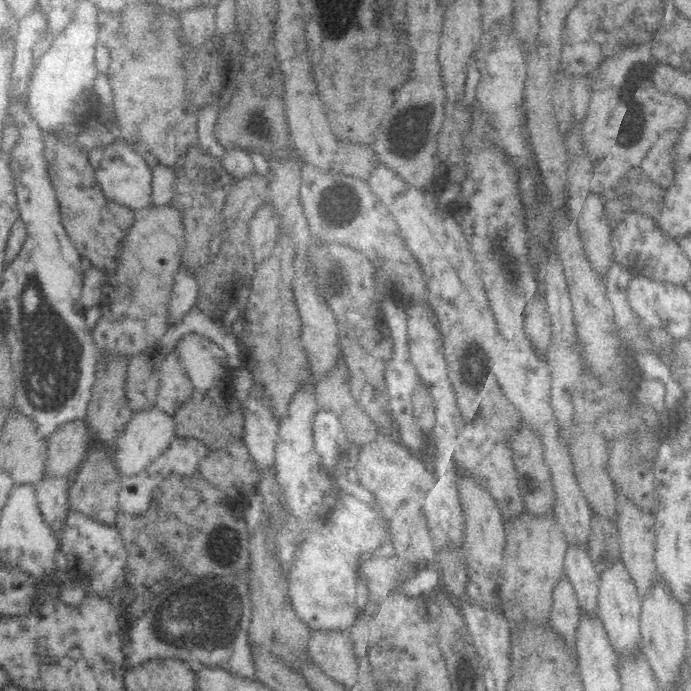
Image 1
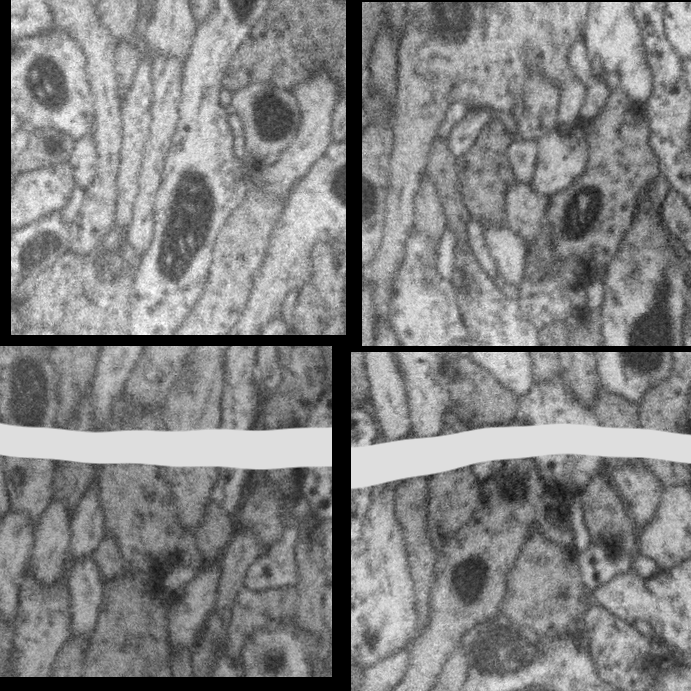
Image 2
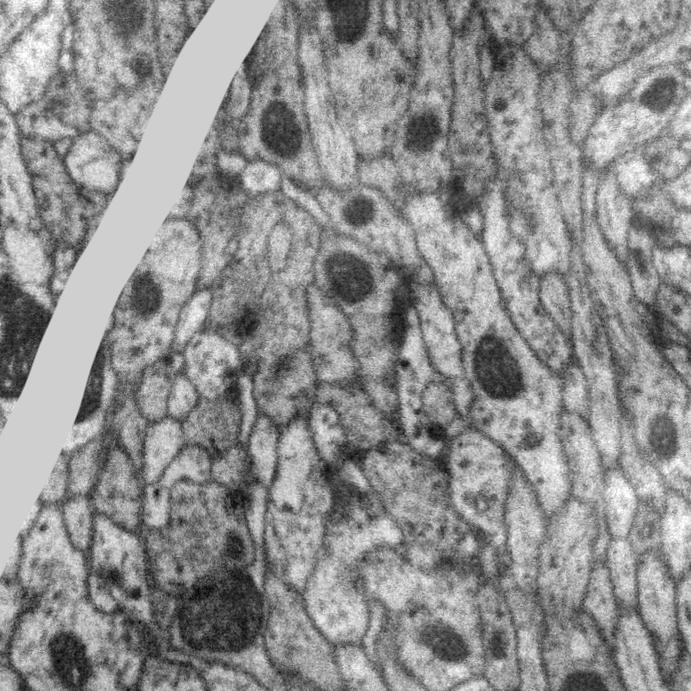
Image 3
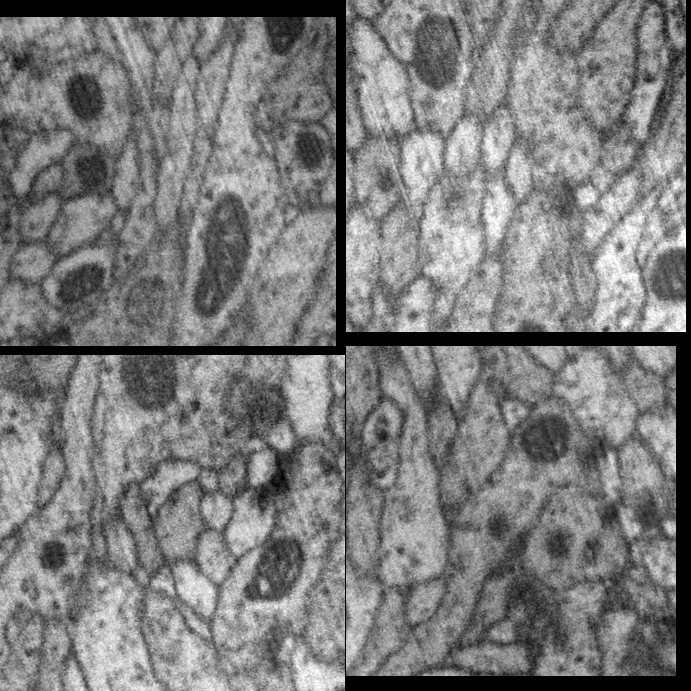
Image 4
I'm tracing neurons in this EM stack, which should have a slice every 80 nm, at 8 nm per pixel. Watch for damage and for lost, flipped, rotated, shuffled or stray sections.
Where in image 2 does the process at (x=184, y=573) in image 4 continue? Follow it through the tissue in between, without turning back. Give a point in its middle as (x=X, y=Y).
(x=509, y=251)

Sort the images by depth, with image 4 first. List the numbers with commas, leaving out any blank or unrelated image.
4, 2, 1, 3

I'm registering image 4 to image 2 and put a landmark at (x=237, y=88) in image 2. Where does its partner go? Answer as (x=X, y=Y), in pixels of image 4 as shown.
(x=277, y=118)

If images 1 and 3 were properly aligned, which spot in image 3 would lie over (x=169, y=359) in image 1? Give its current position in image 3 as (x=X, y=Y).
(x=182, y=361)

